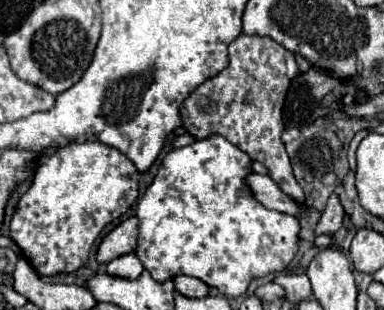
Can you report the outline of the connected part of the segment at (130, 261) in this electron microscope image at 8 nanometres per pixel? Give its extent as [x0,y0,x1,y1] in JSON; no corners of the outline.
[105,253,143,279]

